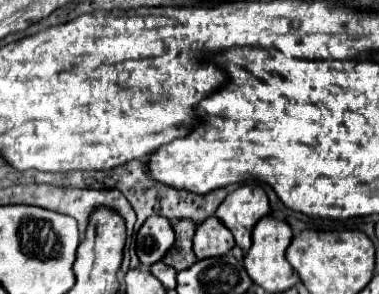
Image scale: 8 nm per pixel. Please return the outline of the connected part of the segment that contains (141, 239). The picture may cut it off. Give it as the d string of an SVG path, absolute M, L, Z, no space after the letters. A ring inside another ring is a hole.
M159 215L149 217L143 223L143 227L137 231L137 257L141 265L149 267L161 261L167 249L171 249L173 241L175 241L175 233L169 219Z

